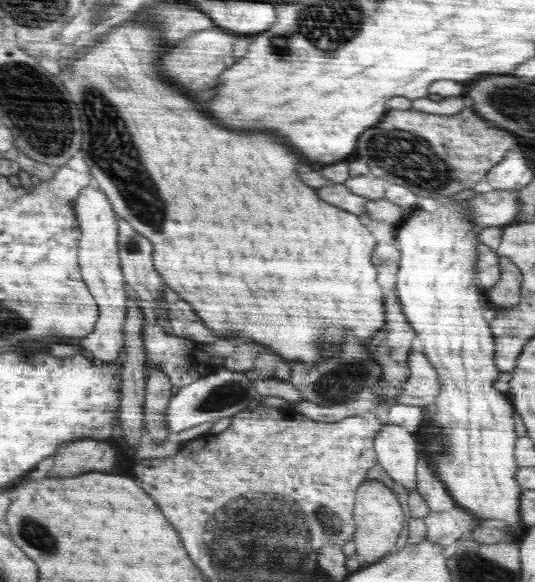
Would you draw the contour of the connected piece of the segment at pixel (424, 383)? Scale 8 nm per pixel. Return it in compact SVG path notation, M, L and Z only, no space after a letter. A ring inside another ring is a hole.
M414 348L409 357L409 366L412 373L408 376L408 381L401 386L402 396L414 396L425 400L435 398L439 393L439 378L435 368L429 364L425 354Z

